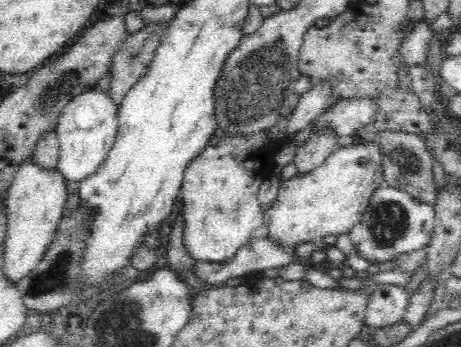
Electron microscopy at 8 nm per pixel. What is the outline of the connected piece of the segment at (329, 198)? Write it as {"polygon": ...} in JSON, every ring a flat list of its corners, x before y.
{"polygon":[[366,140,338,147,312,172,303,177,292,177,280,186,278,197,269,209,269,236,280,246,291,249,297,243,319,241,327,235,349,232,363,220,372,196,385,185,383,144]]}

